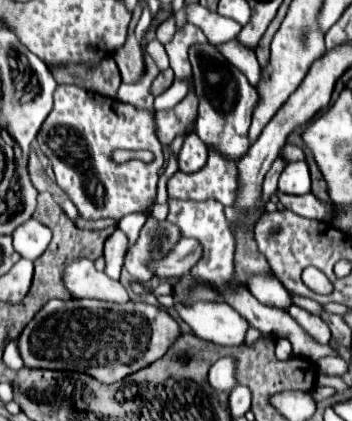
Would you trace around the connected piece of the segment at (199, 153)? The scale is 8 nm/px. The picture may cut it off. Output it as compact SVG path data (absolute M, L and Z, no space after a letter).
M191 132L185 138L185 144L179 154L179 170L181 172L197 172L203 166L205 166L205 144L201 142L201 138L195 132Z

